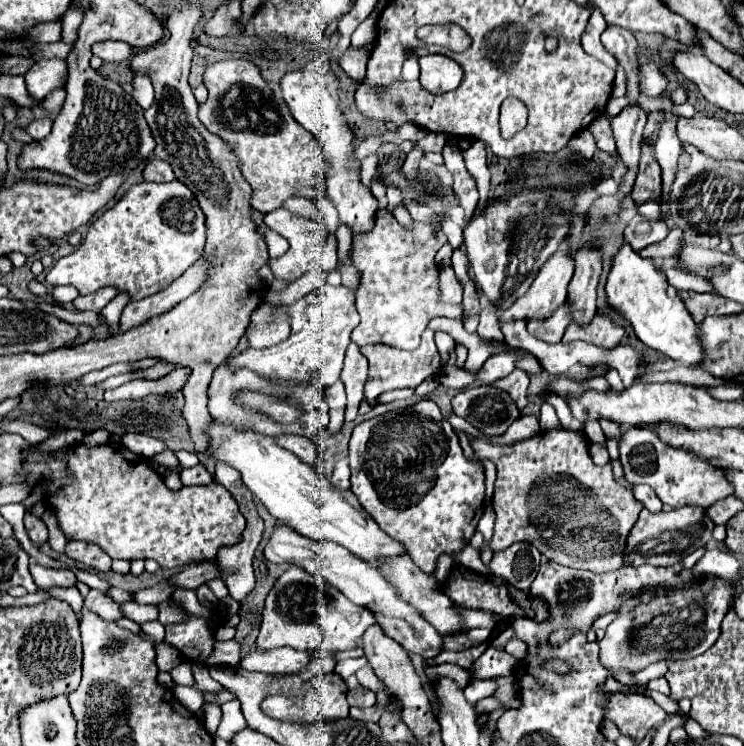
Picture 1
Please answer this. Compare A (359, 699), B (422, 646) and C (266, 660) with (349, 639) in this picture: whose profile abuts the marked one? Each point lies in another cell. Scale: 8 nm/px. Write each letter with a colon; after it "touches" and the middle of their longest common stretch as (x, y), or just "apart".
A: apart
B: touches (337, 589)
C: touches (282, 647)

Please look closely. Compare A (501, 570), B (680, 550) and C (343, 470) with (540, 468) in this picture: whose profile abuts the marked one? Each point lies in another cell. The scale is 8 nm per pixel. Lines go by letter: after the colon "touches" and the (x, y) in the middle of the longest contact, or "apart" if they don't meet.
A: touches (522, 541)
B: touches (627, 538)
C: apart

